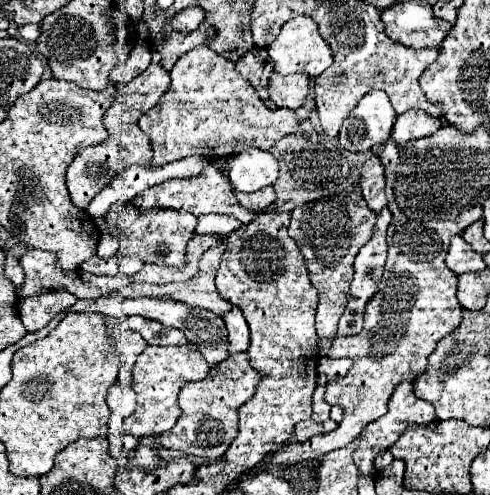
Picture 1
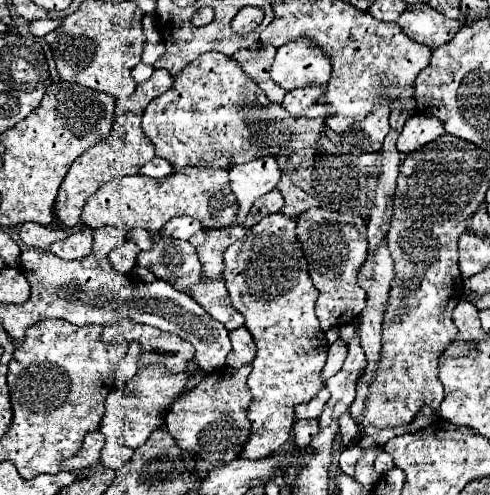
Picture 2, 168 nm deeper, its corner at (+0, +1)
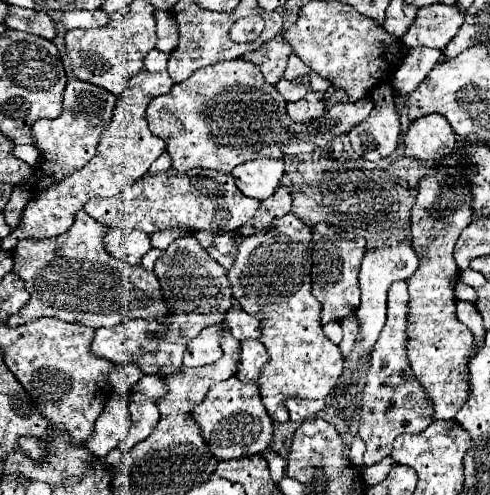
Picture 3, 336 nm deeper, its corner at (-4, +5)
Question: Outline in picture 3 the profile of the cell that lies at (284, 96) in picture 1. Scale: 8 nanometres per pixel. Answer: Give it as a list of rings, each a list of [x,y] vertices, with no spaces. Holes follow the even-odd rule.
[[[309,92],[303,100],[287,104],[287,114],[295,122],[309,122],[311,118],[317,118],[325,112],[325,102],[323,102],[323,92]]]

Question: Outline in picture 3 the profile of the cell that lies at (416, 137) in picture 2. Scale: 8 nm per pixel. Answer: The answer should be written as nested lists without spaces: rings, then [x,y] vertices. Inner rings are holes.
[[[423,116],[409,124],[407,134],[403,136],[403,146],[409,158],[439,160],[457,146],[457,138],[447,118]]]

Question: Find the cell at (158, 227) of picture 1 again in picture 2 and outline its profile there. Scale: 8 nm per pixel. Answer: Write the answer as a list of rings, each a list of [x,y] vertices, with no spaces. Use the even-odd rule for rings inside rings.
[[[155,236],[155,246],[137,256],[137,266],[151,270],[159,280],[171,282],[179,292],[187,292],[205,280],[195,248],[188,241]]]

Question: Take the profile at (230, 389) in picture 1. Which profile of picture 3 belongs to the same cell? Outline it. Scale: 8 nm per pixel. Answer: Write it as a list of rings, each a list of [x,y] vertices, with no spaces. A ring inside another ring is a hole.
[[[237,376],[215,384],[205,400],[193,408],[189,414],[193,422],[199,424],[205,442],[211,446],[211,452],[217,460],[237,460],[253,454],[261,454],[273,436],[273,424],[267,416],[267,410],[261,402],[257,384],[241,382]]]

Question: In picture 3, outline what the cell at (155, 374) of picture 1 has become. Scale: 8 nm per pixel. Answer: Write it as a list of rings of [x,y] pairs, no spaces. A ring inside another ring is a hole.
[[[143,376],[129,394],[129,410],[133,416],[133,426],[127,438],[119,444],[123,452],[129,452],[137,442],[145,440],[159,422],[157,398],[165,396],[165,380],[159,376]]]

